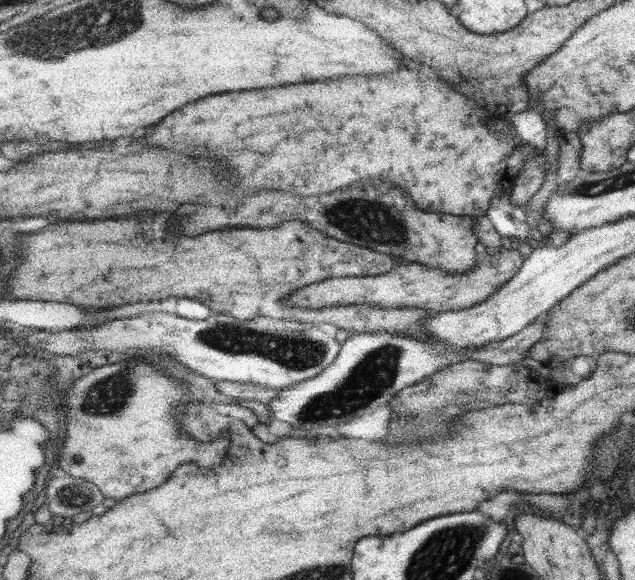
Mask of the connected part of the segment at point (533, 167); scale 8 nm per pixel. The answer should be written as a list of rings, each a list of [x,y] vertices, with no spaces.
[[[543,154],[541,156],[529,159],[515,177],[515,186],[511,191],[511,200],[515,206],[523,207],[527,204],[539,190],[544,176],[548,170],[548,158]]]

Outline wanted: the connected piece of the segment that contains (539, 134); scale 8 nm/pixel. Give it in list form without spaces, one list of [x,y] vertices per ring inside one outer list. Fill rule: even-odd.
[[[536,98],[536,102],[531,109],[515,113],[511,120],[514,124],[514,134],[517,135],[517,138],[520,138],[521,142],[524,142],[527,146],[532,146],[536,152],[544,150],[546,147],[546,124],[542,119],[542,104],[538,102],[538,98]]]

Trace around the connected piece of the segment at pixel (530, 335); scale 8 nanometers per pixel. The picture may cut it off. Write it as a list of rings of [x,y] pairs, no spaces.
[[[543,313],[541,316],[535,318],[534,321],[531,321],[525,329],[521,330],[521,332],[515,333],[515,336],[511,336],[511,338],[506,338],[505,340],[490,342],[480,348],[472,349],[471,351],[468,351],[466,357],[464,355],[459,360],[456,360],[456,362],[460,363],[463,360],[474,360],[499,366],[519,363],[526,357],[527,350],[529,350],[543,336],[545,325],[546,313]]]

